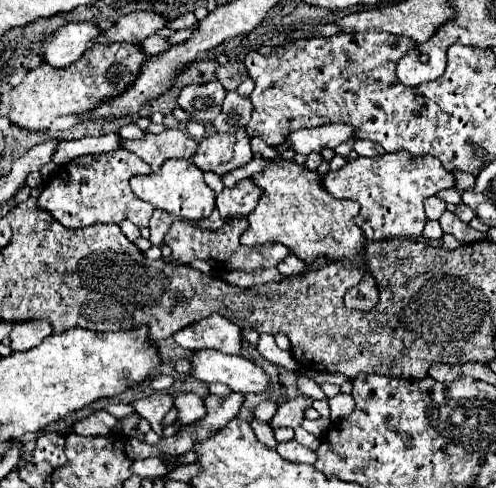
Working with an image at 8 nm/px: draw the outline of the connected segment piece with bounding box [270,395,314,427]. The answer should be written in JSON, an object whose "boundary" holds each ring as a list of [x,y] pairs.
{"boundary":[[[298,395],[294,399],[290,399],[288,403],[284,403],[282,407],[278,407],[274,419],[270,421],[272,427],[280,427],[280,425],[300,425],[304,419],[304,411],[308,407],[312,407],[314,399],[308,395]]]}

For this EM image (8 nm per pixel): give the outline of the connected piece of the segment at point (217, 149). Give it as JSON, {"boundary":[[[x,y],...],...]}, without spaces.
{"boundary":[[[240,129],[238,133],[232,135],[214,133],[210,137],[204,137],[198,143],[198,151],[192,163],[200,171],[212,171],[224,175],[232,169],[246,165],[250,159],[252,159],[250,137],[244,129]]]}

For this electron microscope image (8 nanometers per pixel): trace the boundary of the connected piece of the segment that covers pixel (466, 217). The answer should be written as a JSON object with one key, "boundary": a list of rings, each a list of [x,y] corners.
{"boundary":[[[460,203],[460,205],[448,205],[448,209],[450,209],[452,213],[456,213],[464,223],[470,223],[470,221],[476,217],[476,213],[474,213],[468,205],[464,205],[464,203]]]}

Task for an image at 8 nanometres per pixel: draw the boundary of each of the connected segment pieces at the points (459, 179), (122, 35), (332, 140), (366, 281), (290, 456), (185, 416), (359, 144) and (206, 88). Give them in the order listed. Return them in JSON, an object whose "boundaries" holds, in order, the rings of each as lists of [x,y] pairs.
{"boundaries":[[[[462,171],[452,172],[456,180],[456,189],[460,192],[464,192],[472,187],[476,183],[476,176],[471,173],[466,173]]],[[[136,11],[130,15],[120,17],[110,29],[102,31],[102,35],[96,37],[96,43],[140,43],[148,35],[156,33],[158,29],[166,27],[166,19],[152,11]]],[[[320,125],[312,129],[298,129],[290,137],[292,149],[296,153],[308,155],[312,151],[322,151],[322,149],[334,149],[336,145],[354,139],[354,133],[350,133],[350,127],[346,125]]],[[[366,273],[364,279],[356,287],[348,289],[344,303],[346,303],[346,307],[360,309],[360,311],[368,311],[378,303],[378,289],[376,289],[376,283],[370,277],[370,273]]],[[[284,441],[284,443],[278,443],[276,451],[282,455],[282,459],[286,461],[294,461],[294,463],[308,463],[308,465],[314,465],[316,463],[316,453],[310,451],[308,447],[300,445],[298,441]]],[[[176,393],[174,395],[174,407],[178,409],[178,417],[176,417],[178,429],[192,425],[206,415],[204,401],[196,393]]],[[[358,139],[358,141],[354,141],[354,151],[356,151],[358,155],[366,155],[366,157],[384,153],[384,149],[382,149],[378,143],[372,143],[372,141],[368,141],[368,139]]],[[[218,81],[200,83],[200,85],[186,85],[178,95],[178,107],[182,107],[194,121],[210,123],[222,107],[222,97],[226,91]]]]}

